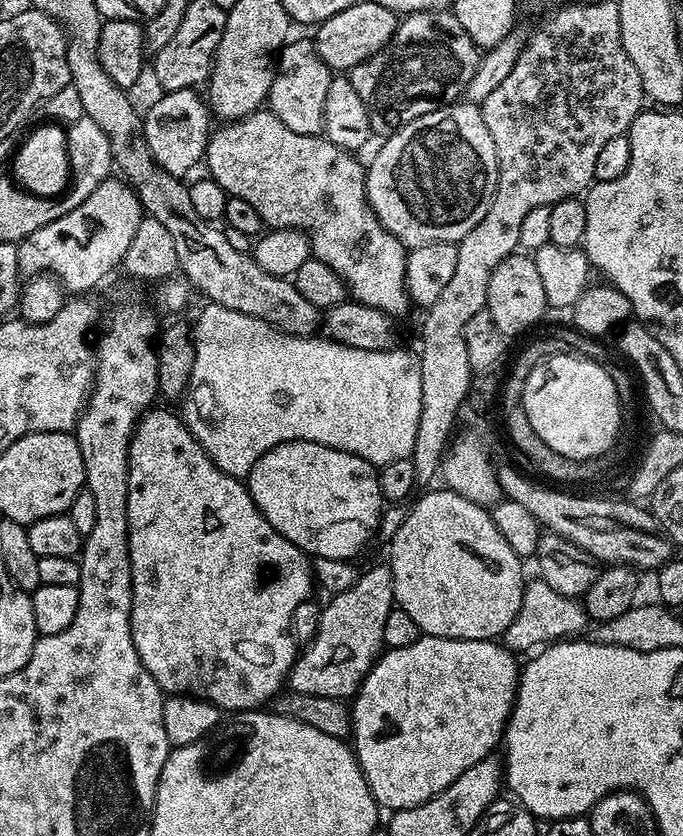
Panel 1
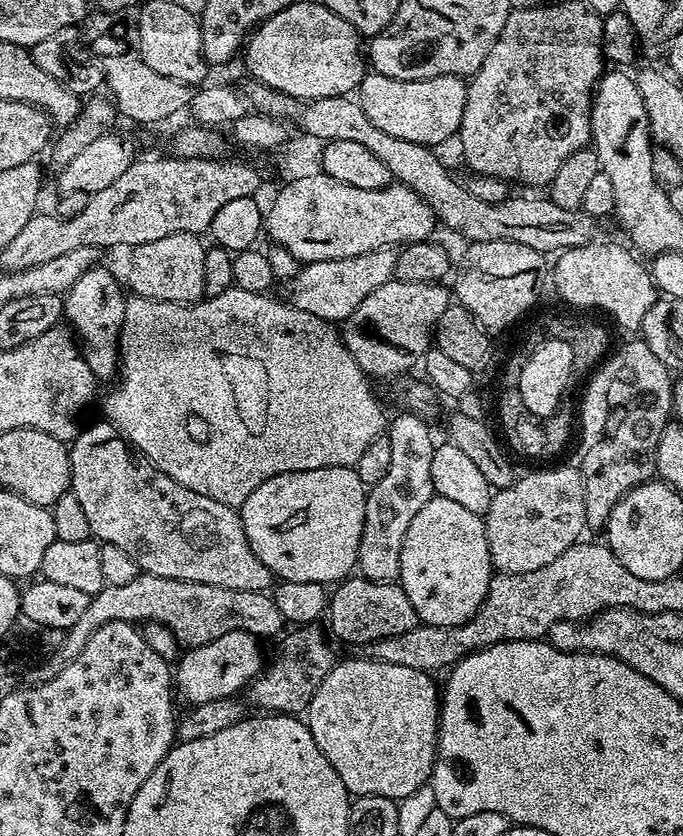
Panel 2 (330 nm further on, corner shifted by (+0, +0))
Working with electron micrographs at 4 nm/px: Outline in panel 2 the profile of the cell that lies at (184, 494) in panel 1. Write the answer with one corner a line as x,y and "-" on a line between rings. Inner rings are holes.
93,266
62,296
62,316
74,329
80,353
97,381
111,381
120,366
120,331
126,314
126,292
108,268

